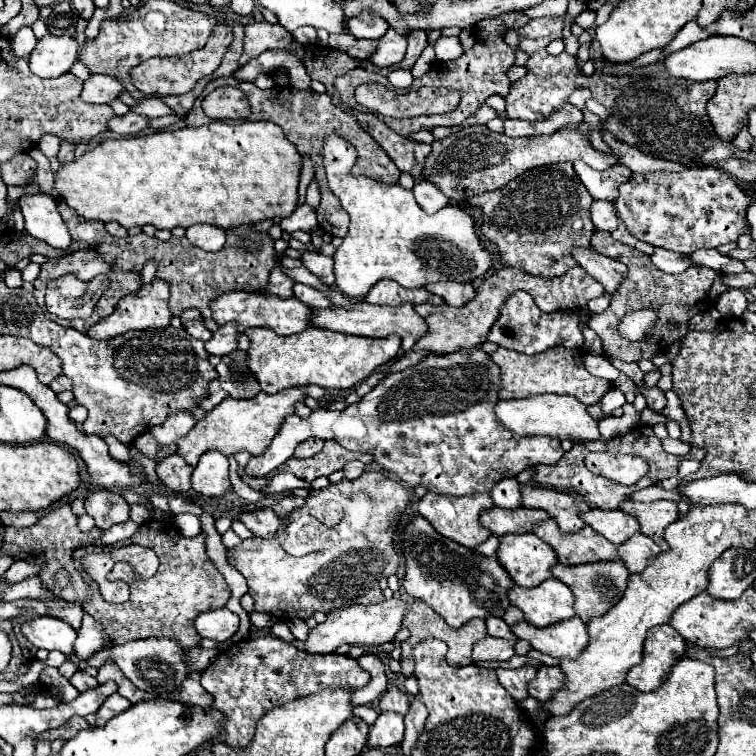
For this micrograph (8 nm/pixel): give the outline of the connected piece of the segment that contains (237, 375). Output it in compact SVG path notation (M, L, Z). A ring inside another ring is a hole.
M241 349L229 355L223 355L221 363L215 369L219 373L221 387L233 399L251 399L261 391L257 379L251 375L247 367L247 353Z

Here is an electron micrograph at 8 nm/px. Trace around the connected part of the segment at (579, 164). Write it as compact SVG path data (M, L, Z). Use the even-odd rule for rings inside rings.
M575 161L573 167L593 199L613 201L619 195L619 185L631 177L631 171L623 165L613 165L605 171L595 171L587 167L583 161Z

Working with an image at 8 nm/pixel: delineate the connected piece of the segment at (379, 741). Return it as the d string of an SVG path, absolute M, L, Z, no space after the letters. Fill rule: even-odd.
M379 713L377 721L369 725L367 747L393 747L399 745L403 739L403 717L399 713Z

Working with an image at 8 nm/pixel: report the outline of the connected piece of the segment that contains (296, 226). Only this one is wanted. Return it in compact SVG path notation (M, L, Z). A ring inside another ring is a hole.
M307 203L297 207L289 217L281 219L281 229L287 231L287 233L295 233L295 231L311 231L315 225L317 225L317 219L315 219L315 209L309 207Z

